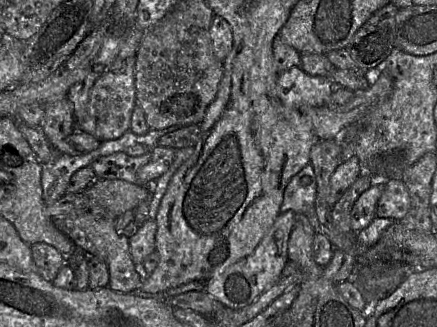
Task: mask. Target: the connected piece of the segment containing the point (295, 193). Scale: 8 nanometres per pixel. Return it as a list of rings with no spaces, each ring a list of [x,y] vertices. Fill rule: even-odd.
[[[311,163],[294,175],[284,190],[280,212],[288,210],[295,214],[314,215],[317,195],[317,180]]]

